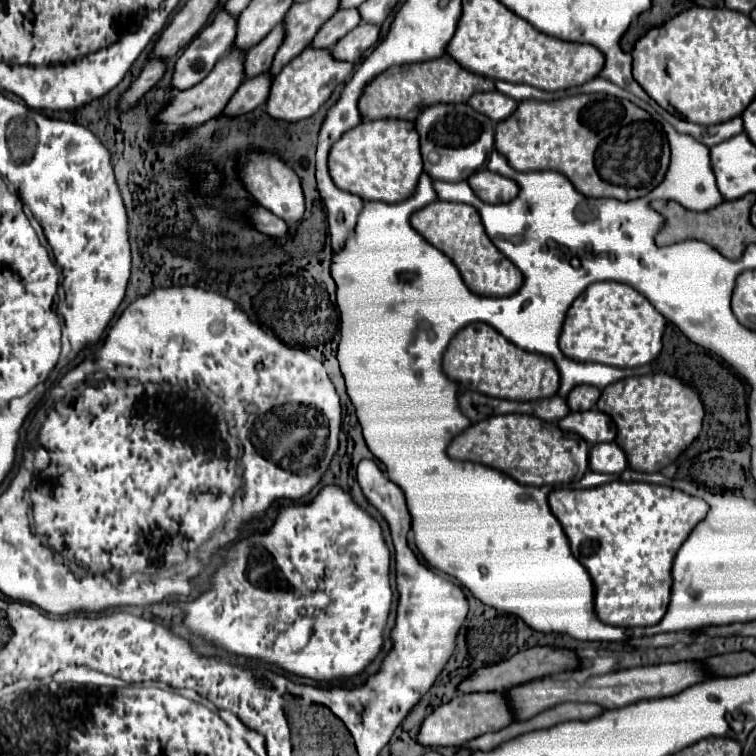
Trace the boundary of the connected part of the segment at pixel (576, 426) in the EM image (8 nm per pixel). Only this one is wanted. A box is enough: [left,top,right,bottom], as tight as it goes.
[559,408,617,444]

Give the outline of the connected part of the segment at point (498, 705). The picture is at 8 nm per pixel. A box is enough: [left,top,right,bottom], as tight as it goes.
[417,692,513,748]

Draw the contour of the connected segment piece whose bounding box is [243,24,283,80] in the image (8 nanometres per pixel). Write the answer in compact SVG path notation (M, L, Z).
M283 24L275 26L267 38L263 38L257 46L253 46L247 54L245 54L245 80L249 80L251 76L259 76L259 72L267 72L271 68L273 56L279 48L283 40Z

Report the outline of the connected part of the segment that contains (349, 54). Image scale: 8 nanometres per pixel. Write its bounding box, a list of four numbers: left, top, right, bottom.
[331,22,379,62]

